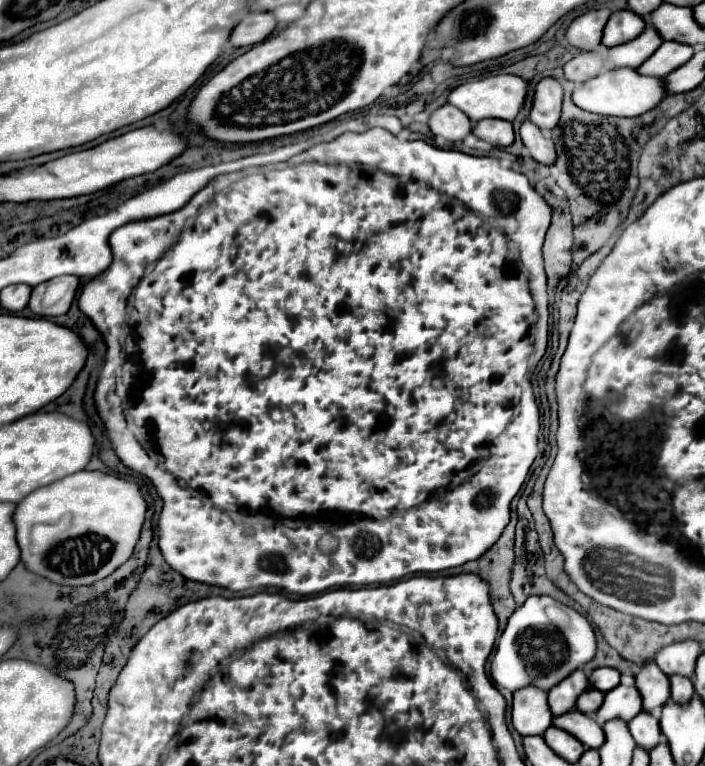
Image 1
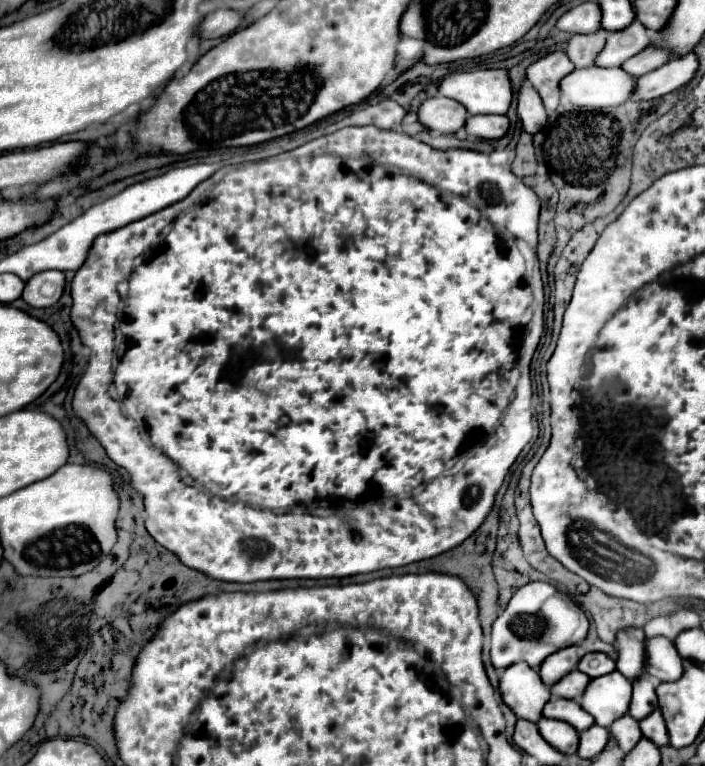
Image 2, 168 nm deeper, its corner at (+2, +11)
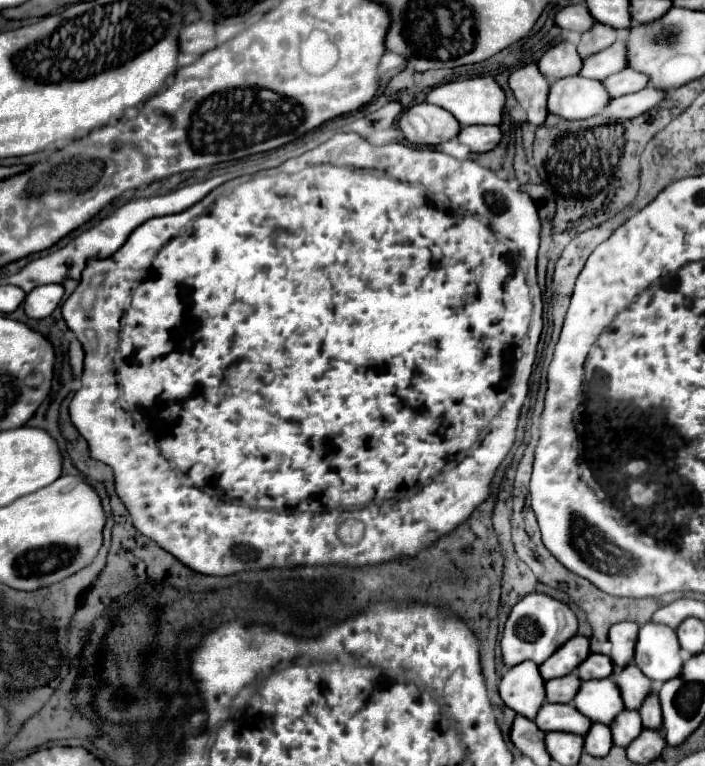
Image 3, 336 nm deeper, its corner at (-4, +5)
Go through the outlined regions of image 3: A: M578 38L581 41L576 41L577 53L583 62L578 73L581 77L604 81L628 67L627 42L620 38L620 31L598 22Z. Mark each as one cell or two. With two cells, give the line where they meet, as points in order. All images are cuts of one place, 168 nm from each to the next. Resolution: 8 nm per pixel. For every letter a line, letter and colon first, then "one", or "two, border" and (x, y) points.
A: two, border (620, 38), (601, 50), (582, 60)

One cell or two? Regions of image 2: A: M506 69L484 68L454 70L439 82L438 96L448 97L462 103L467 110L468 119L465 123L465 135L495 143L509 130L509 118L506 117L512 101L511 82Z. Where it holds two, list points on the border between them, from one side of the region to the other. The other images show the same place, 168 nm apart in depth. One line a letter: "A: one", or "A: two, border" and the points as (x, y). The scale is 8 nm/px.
A: two, border (504, 115), (479, 113), (468, 116)

